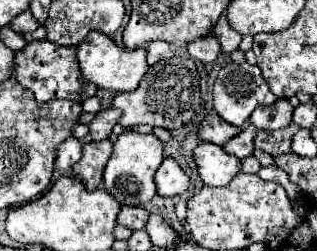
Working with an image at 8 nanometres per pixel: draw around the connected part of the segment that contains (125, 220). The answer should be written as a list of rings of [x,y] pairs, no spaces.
[[[121,206],[121,212],[117,216],[117,224],[125,226],[129,230],[143,230],[147,224],[147,216],[149,216],[149,212],[141,206],[135,206],[135,208]]]

